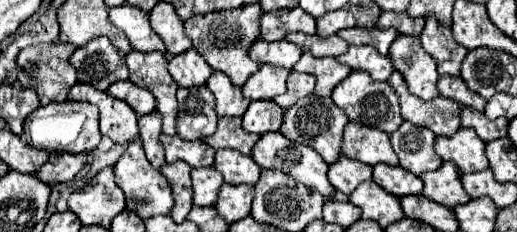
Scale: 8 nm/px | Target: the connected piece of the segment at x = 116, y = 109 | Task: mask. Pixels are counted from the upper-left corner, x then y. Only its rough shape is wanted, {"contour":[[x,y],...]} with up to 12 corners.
{"contour":[[78,82],[68,100],[100,110],[100,132],[116,144],[138,138],[138,116],[122,100]]}

